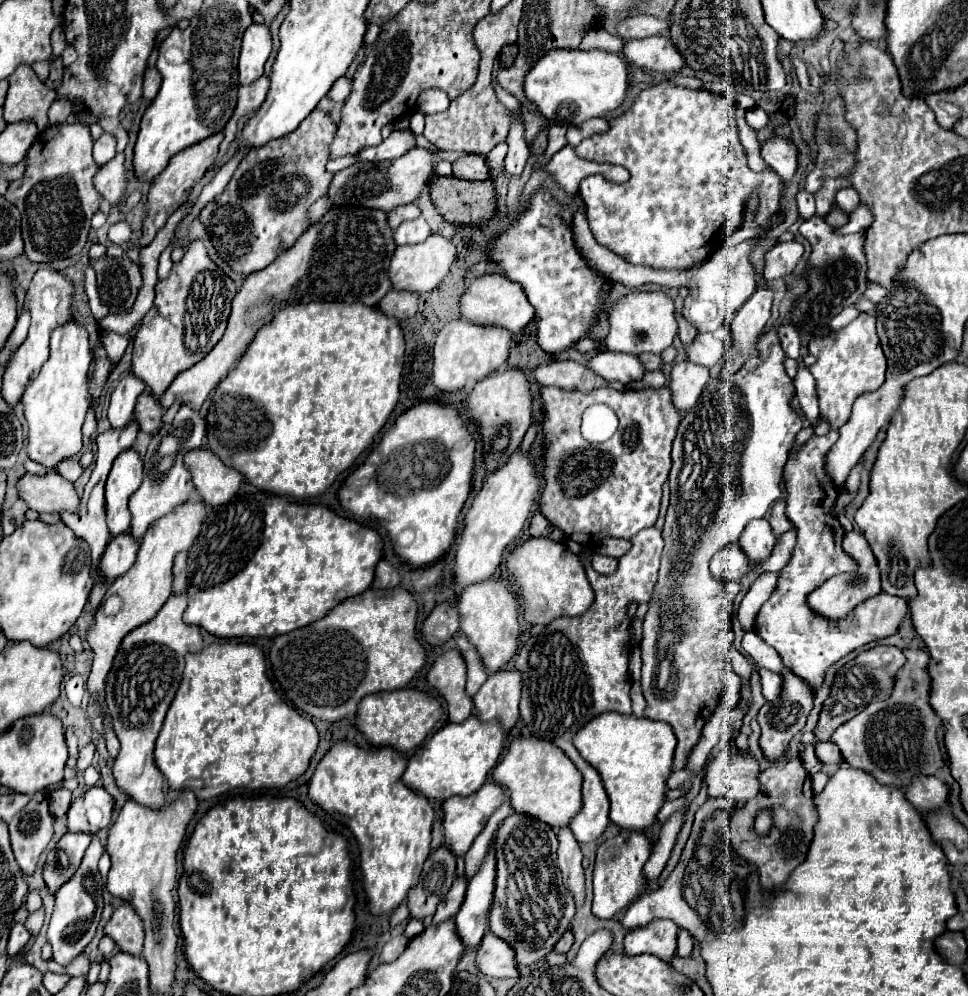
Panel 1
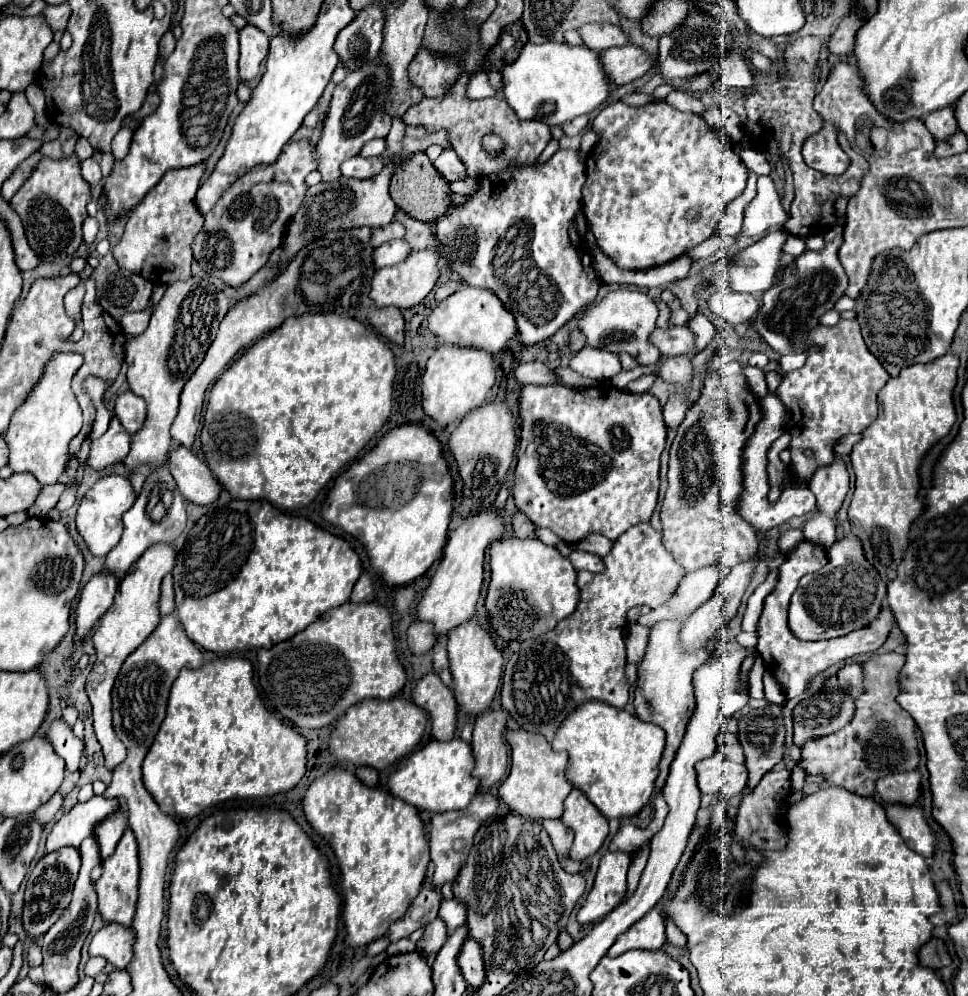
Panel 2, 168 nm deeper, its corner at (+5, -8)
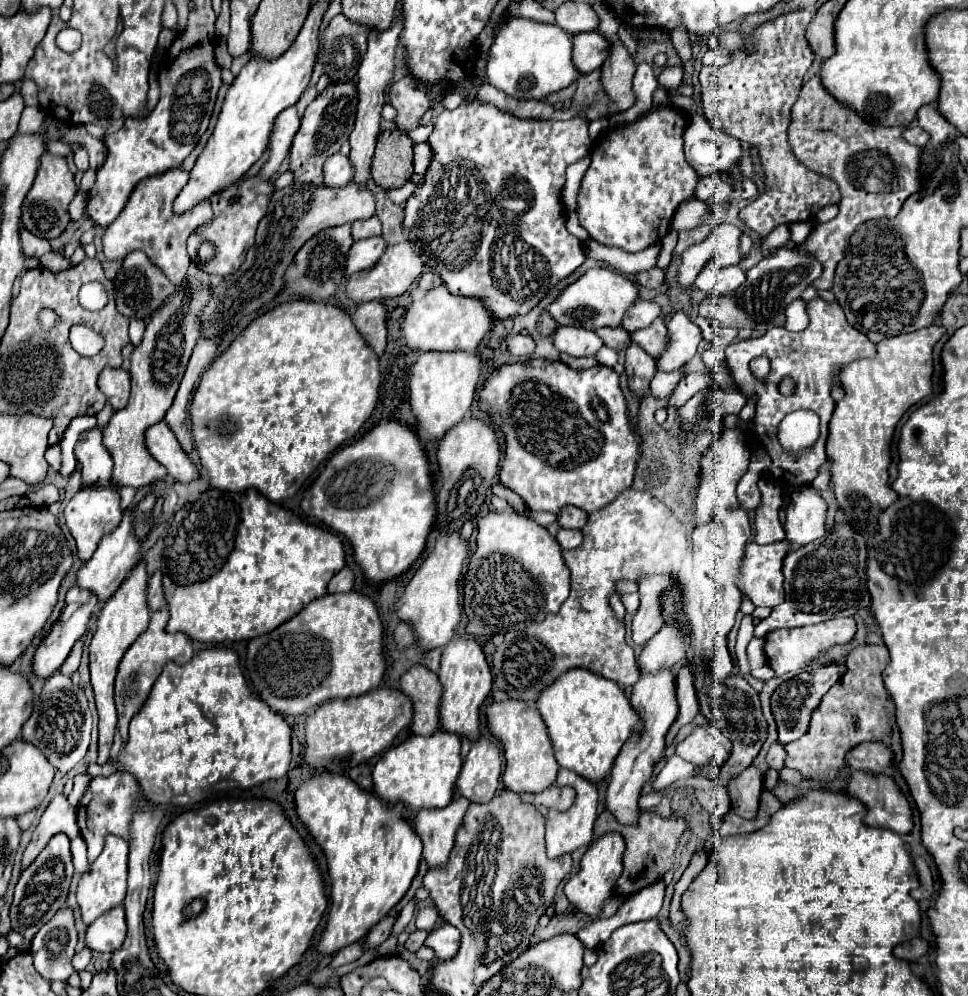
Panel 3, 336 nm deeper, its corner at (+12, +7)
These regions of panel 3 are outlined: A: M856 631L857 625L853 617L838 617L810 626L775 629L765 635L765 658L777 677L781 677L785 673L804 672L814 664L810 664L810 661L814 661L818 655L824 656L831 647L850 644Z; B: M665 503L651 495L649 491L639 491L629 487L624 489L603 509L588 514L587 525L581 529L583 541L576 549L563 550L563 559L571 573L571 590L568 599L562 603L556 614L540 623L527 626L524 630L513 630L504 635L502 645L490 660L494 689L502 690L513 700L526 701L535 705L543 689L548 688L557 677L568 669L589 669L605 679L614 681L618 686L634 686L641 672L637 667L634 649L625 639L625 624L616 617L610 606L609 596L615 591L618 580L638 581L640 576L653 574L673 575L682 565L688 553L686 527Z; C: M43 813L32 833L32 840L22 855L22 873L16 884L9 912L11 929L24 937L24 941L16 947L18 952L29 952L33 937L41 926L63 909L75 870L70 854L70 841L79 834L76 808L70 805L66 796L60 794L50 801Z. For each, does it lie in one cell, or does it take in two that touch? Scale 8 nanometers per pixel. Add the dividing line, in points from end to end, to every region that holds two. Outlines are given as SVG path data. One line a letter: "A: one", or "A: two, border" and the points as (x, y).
A: one
B: one
C: two, border (70, 839), (63, 832), (55, 834), (22, 872)

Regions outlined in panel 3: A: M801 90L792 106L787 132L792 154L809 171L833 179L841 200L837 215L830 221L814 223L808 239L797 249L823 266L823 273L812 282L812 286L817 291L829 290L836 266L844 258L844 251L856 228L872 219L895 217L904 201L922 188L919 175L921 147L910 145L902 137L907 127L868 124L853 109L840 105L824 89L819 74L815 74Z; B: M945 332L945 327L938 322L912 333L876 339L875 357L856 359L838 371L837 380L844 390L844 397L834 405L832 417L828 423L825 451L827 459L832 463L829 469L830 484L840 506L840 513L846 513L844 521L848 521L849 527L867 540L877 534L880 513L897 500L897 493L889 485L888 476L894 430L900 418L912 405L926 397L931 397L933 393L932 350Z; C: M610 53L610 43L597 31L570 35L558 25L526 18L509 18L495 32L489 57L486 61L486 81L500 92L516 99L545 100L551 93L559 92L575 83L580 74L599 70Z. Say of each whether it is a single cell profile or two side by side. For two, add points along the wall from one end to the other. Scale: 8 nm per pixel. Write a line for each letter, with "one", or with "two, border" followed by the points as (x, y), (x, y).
A: one
B: one
C: two, border (572, 35), (571, 63), (580, 73)

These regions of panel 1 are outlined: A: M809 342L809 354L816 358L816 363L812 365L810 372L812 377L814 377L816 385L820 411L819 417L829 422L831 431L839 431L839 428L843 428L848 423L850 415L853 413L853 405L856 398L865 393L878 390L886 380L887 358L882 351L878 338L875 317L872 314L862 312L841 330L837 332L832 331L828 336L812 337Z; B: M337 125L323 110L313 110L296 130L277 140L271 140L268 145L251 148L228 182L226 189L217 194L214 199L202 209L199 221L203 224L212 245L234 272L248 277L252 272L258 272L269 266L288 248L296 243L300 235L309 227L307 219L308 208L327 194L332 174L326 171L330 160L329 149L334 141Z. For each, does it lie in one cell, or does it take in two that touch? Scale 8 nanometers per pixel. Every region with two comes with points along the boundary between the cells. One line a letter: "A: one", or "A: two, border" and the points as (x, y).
A: one
B: one

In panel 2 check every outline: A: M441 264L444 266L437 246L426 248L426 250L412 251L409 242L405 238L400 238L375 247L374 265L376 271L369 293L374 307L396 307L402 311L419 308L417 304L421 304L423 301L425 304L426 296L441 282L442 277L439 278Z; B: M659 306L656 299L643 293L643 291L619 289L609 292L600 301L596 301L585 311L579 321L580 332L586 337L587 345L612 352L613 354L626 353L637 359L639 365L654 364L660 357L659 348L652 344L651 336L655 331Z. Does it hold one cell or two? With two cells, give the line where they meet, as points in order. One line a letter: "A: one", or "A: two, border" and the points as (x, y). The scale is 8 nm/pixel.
A: two, border (412, 251), (401, 261), (376, 269)
B: one

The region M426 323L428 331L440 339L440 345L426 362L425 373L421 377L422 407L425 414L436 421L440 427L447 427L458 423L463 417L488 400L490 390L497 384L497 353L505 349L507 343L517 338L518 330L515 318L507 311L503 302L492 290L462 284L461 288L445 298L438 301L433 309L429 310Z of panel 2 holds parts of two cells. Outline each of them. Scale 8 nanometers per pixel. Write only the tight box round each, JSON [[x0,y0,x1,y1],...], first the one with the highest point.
[[426,284,518,356],[421,345,497,427]]

